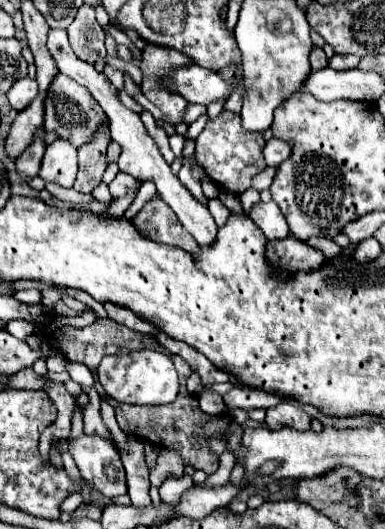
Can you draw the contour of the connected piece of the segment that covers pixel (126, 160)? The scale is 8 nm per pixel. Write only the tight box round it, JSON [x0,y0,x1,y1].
[47,29,217,246]

